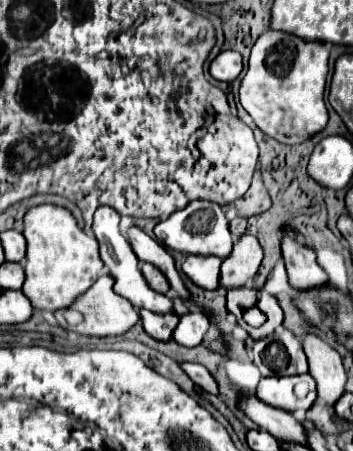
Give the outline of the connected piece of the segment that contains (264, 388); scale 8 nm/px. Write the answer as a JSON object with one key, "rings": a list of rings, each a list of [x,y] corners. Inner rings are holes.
{"rings":[[[307,374],[296,375],[291,377],[266,377],[260,379],[256,387],[256,397],[264,401],[266,405],[278,407],[278,409],[288,409],[290,413],[304,409],[308,411],[312,403],[316,401],[316,383],[312,376]],[[294,385],[308,387],[308,393],[304,398],[298,398],[294,395]]]}

